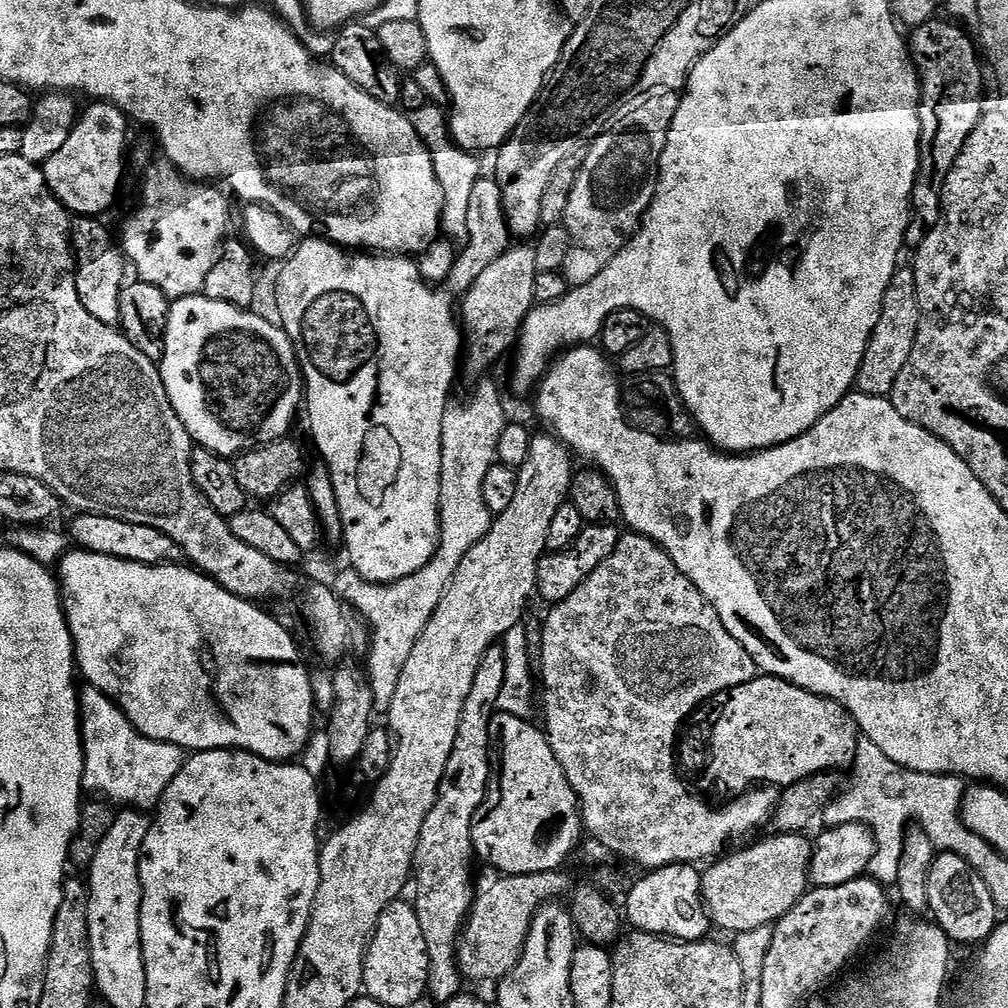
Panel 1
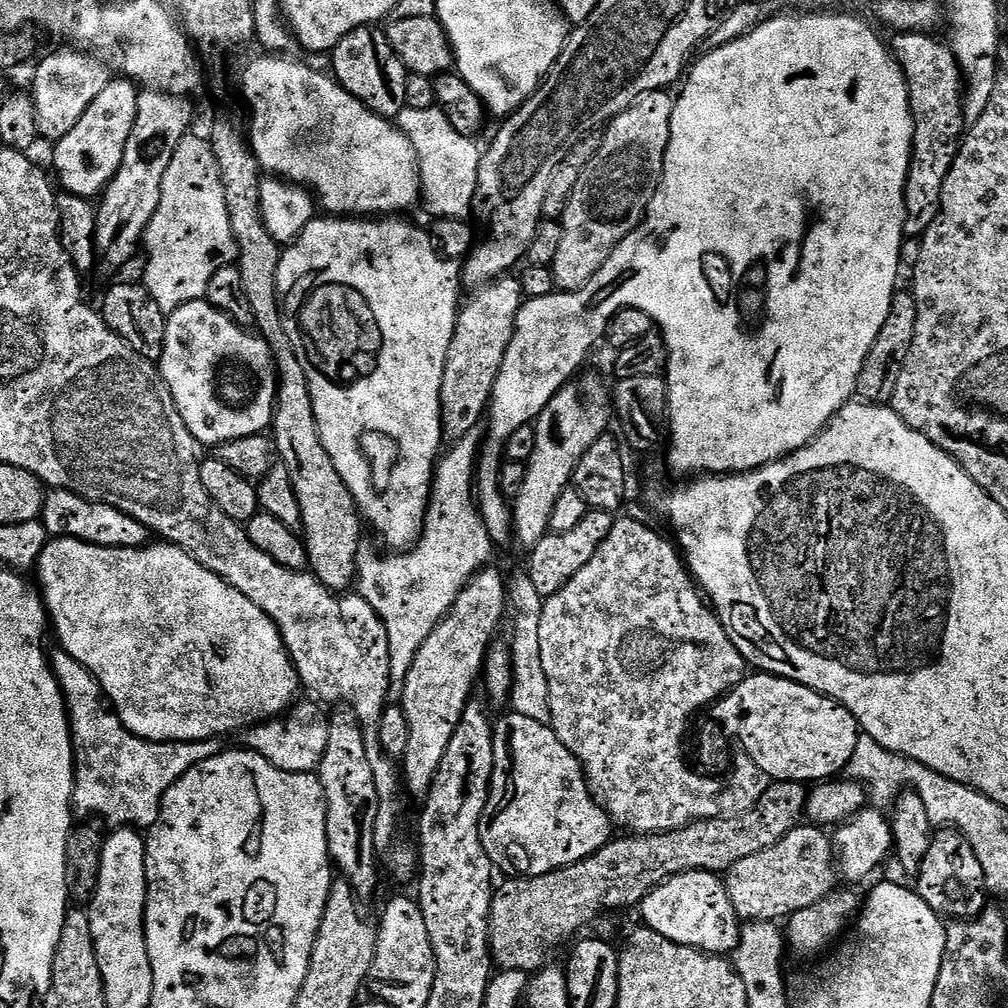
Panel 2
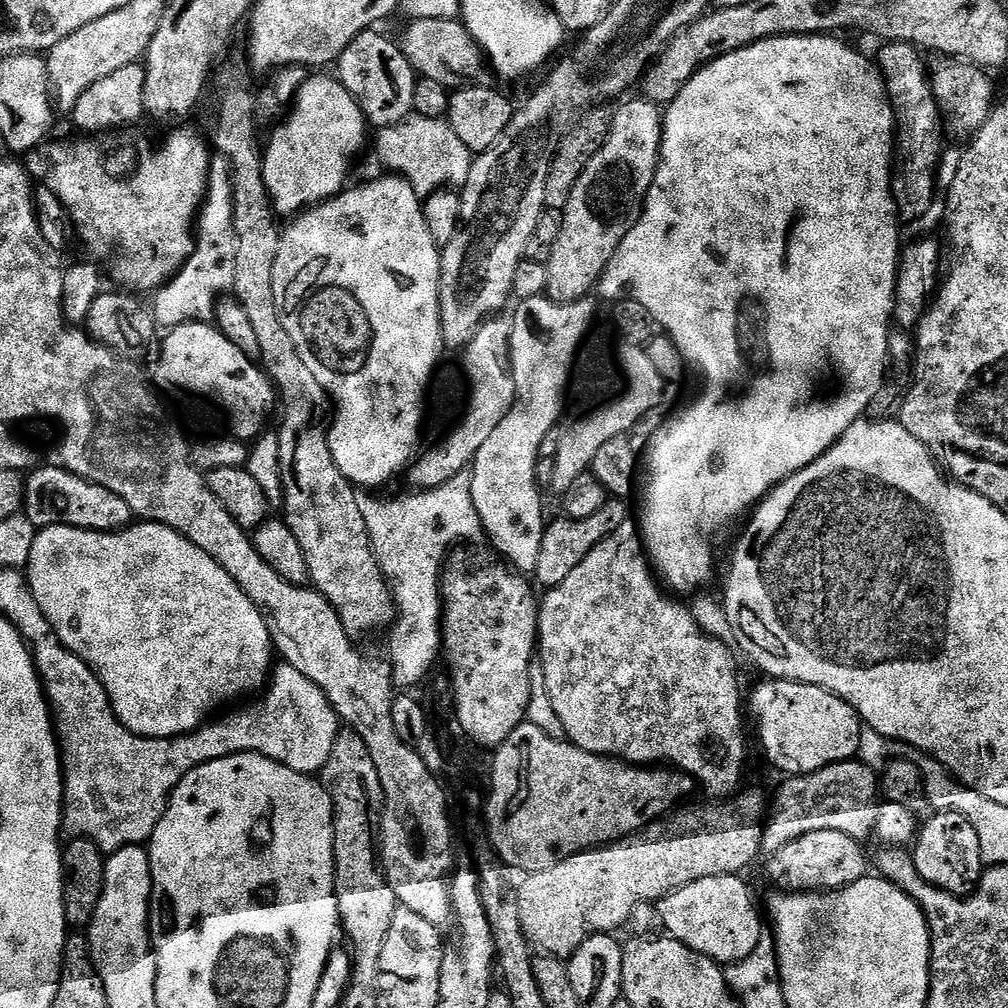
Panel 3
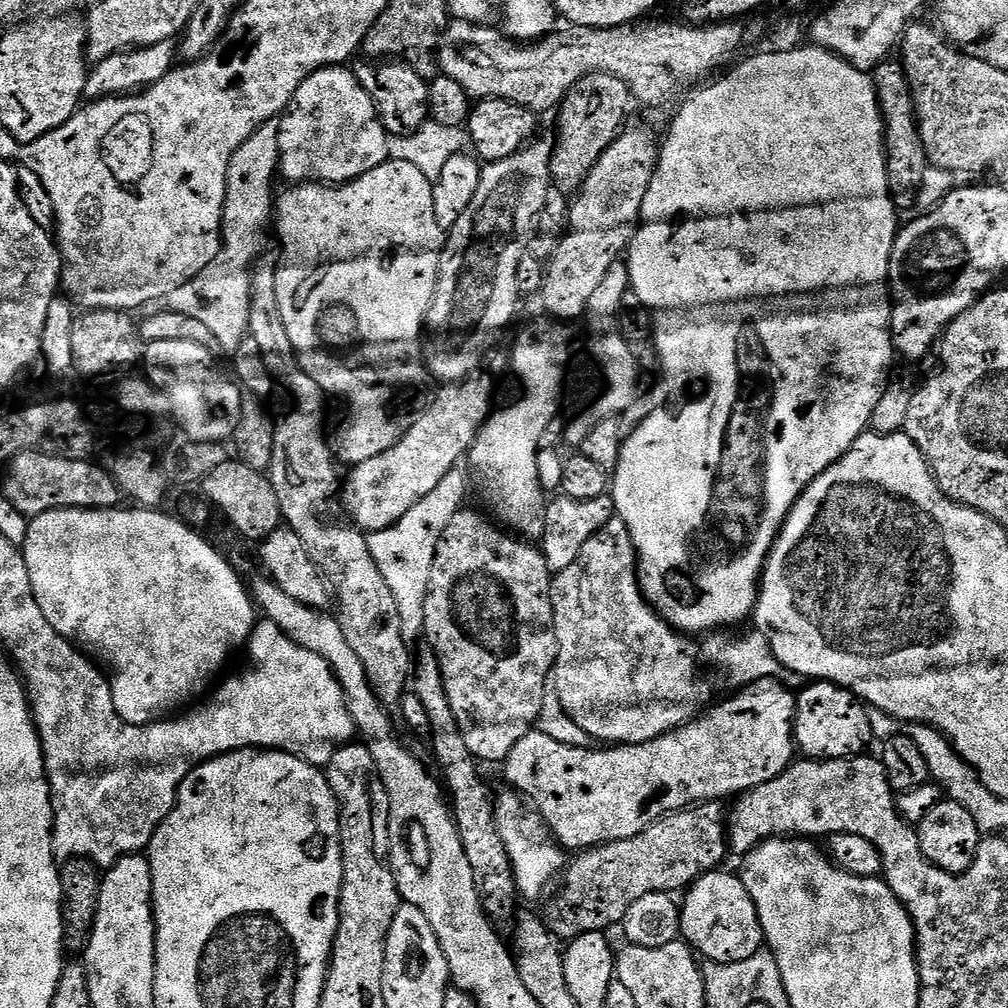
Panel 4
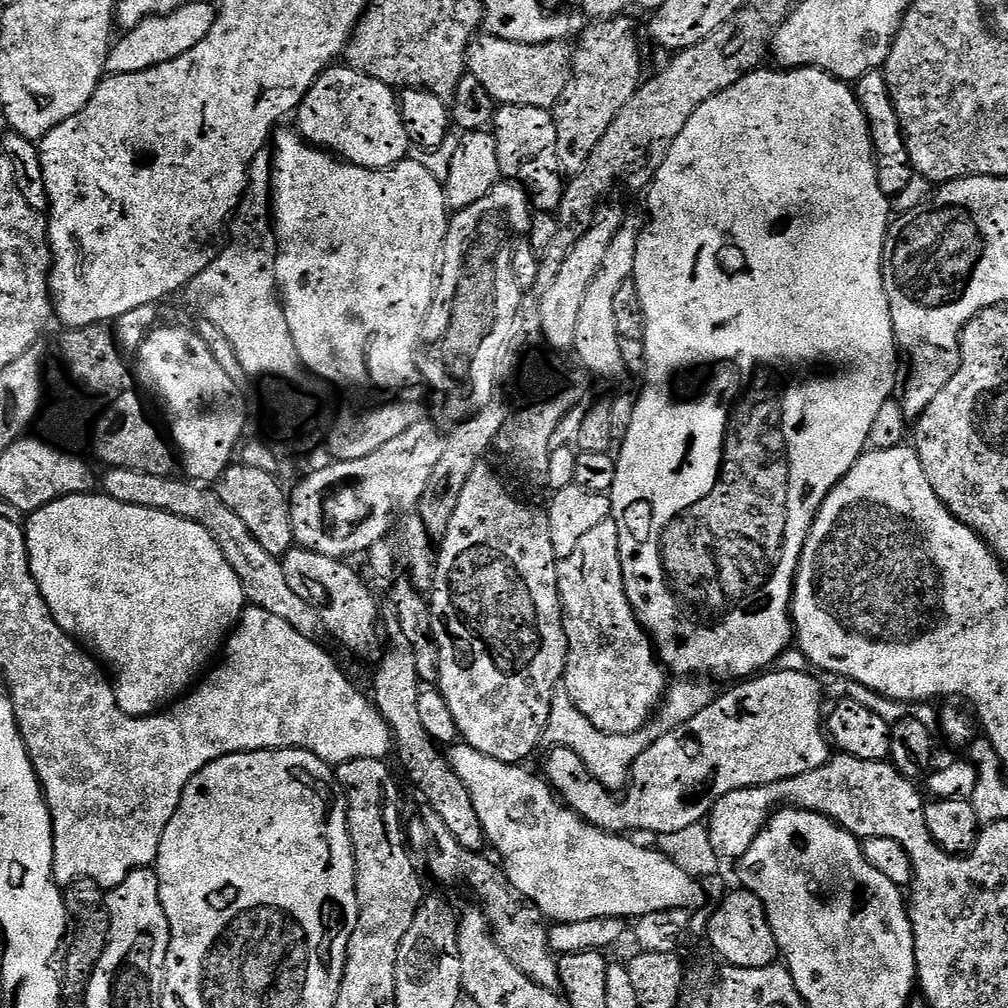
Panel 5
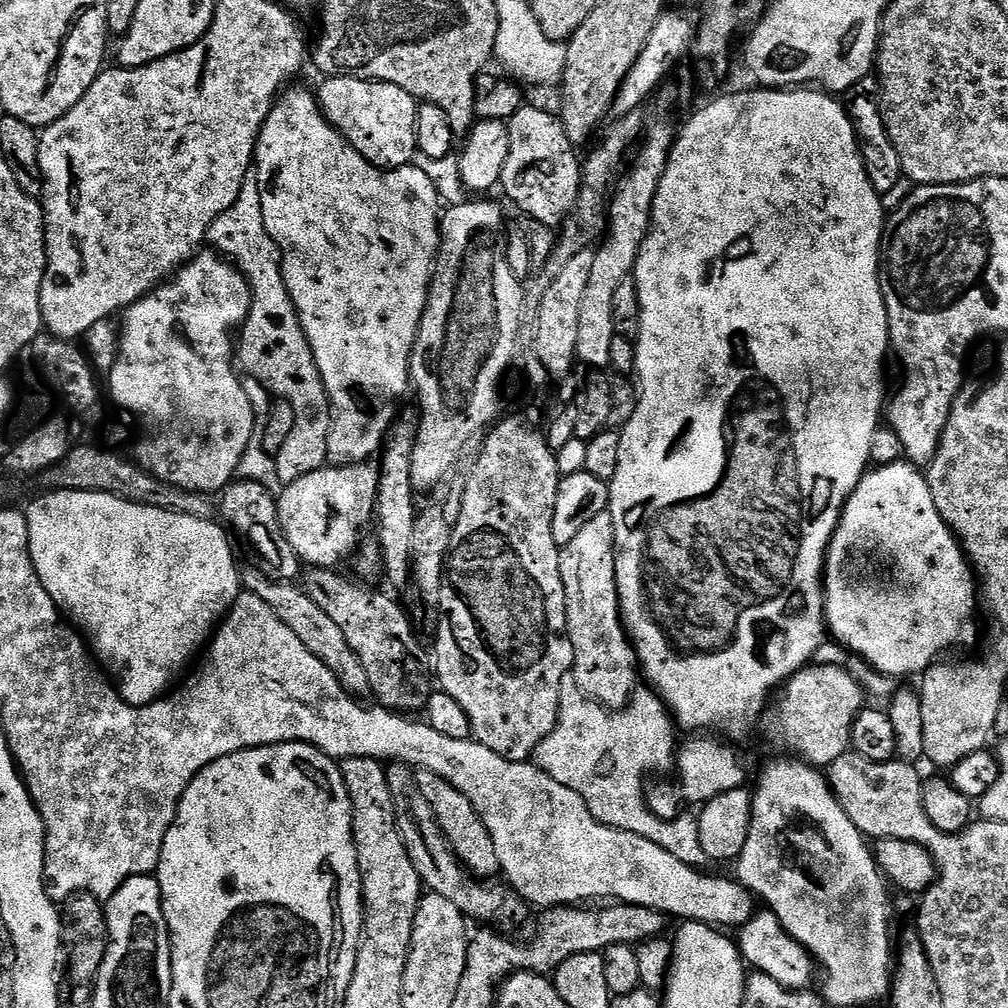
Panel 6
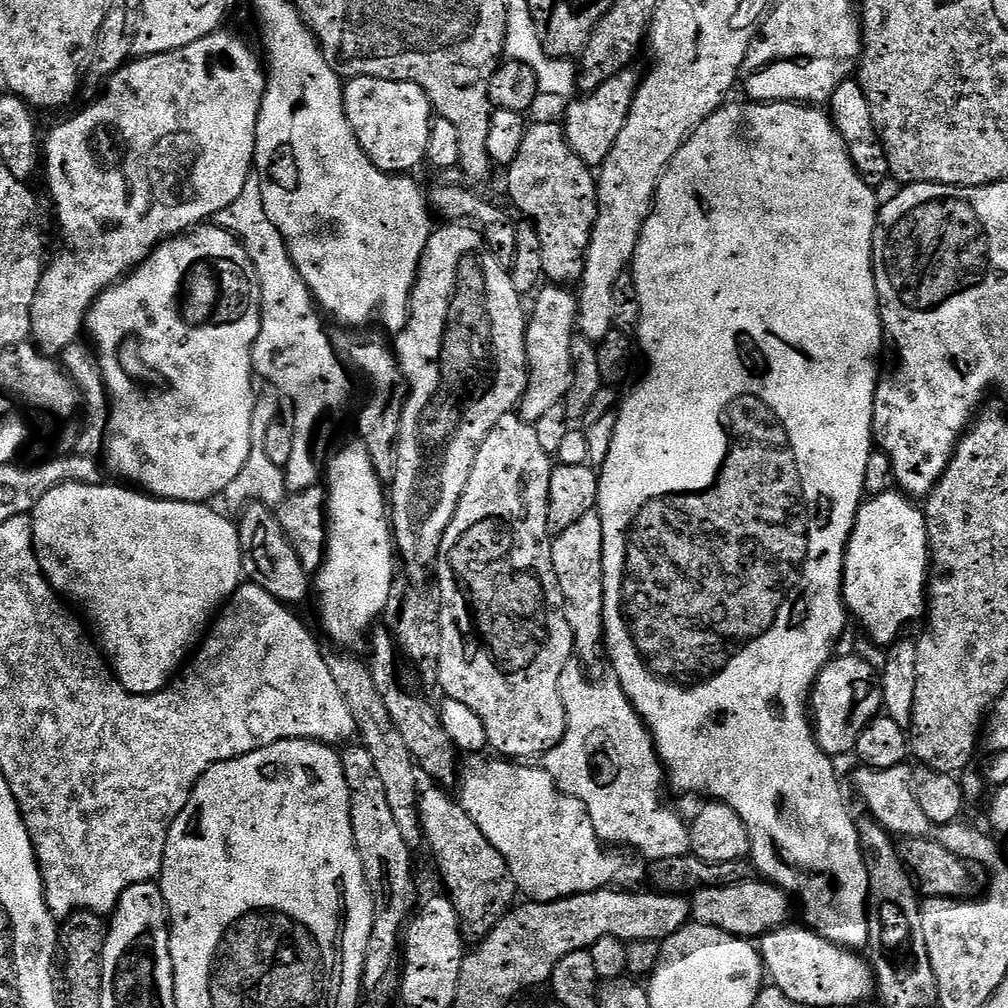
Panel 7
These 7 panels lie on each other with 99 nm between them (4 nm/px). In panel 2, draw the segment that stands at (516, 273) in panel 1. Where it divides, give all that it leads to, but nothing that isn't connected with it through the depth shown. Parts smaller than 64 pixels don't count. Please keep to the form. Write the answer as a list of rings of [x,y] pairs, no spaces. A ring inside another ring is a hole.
[[[505,274],[491,284],[483,285],[468,305],[456,313],[454,338],[450,338],[450,350],[446,350],[446,366],[442,374],[440,395],[440,419],[445,433],[452,438],[464,436],[485,419],[492,402],[494,382],[498,370],[502,370],[502,358],[514,338],[518,310],[526,299],[524,287],[515,275]]]

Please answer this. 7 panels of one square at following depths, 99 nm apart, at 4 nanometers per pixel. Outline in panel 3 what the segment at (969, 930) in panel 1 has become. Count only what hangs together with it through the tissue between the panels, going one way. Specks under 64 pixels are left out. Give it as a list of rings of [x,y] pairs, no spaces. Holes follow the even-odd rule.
[[[942,811],[930,817],[919,827],[916,841],[912,846],[912,861],[918,874],[935,888],[944,889],[955,896],[971,895],[979,885],[984,863],[981,847],[974,826],[956,811]]]

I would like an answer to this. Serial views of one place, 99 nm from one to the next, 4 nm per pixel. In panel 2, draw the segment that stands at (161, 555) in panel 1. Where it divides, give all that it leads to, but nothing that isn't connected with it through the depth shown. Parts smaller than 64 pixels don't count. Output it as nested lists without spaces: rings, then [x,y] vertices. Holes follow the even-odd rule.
[[[54,488],[45,495],[42,523],[49,537],[69,536],[75,540],[90,542],[94,546],[143,548],[150,540],[148,527],[130,514],[109,504],[97,504],[95,500],[82,498],[68,488]]]

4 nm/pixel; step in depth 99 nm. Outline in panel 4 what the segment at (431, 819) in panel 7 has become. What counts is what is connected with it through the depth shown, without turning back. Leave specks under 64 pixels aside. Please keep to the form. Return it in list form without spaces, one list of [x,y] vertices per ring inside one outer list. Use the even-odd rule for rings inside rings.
[[[267,258],[261,259],[252,269],[248,331],[250,338],[258,342],[258,350],[262,350],[273,377],[283,387],[285,384],[292,395],[292,409],[275,421],[273,460],[266,471],[274,486],[274,494],[278,494],[283,523],[298,534],[306,554],[310,554],[314,566],[328,581],[334,608],[336,604],[336,621],[342,634],[346,634],[346,642],[350,642],[350,650],[354,650],[362,661],[362,670],[366,670],[374,694],[386,709],[399,709],[400,699],[410,688],[414,656],[408,653],[409,641],[398,614],[398,602],[394,602],[394,594],[390,586],[386,586],[386,578],[382,578],[374,554],[370,554],[367,535],[351,523],[335,524],[324,517],[332,508],[332,499],[336,500],[338,496],[337,457],[333,445],[331,448],[324,437],[326,392],[314,382],[314,378],[310,378],[310,374],[306,374],[296,356],[294,342],[290,342],[290,334],[282,322],[282,310],[278,310],[276,264]]]

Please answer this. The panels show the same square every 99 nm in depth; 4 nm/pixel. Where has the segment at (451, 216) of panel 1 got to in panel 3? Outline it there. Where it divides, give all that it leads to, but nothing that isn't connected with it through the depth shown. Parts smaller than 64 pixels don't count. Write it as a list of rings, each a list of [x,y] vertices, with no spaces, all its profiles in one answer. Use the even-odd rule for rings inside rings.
[[[415,114],[409,116],[397,127],[381,128],[374,138],[376,156],[379,162],[391,173],[398,173],[409,180],[412,188],[422,198],[445,187],[446,182],[465,179],[471,168],[472,153],[464,145],[462,138],[445,119],[426,118]]]

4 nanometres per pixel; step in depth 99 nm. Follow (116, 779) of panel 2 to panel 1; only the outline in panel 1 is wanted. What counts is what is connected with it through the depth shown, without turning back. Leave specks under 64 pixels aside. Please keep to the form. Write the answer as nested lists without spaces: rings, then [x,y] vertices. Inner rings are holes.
[[[84,686],[79,689],[78,695],[80,736],[84,739],[84,788],[107,798],[116,806],[155,809],[166,786],[170,786],[170,782],[174,782],[182,770],[186,759],[185,749],[177,744],[164,744],[143,736],[128,721],[124,711],[98,689]]]

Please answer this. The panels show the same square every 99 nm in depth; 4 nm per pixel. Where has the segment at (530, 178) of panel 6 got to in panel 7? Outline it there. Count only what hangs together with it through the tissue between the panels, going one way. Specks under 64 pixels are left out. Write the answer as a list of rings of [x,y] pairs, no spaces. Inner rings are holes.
[[[559,123],[536,124],[527,129],[521,148],[506,168],[506,193],[517,213],[532,219],[542,254],[542,270],[553,285],[568,286],[584,274],[584,259],[592,241],[592,231],[600,213],[596,197],[597,177],[568,144],[568,136]]]

